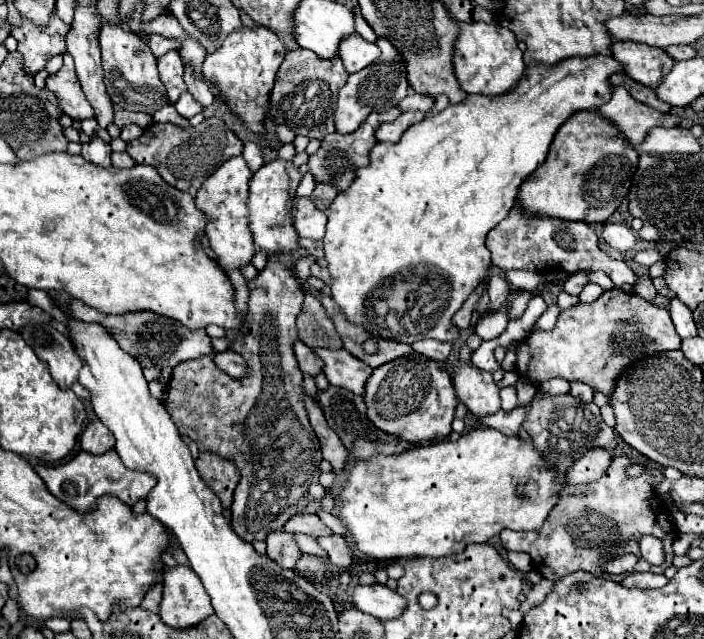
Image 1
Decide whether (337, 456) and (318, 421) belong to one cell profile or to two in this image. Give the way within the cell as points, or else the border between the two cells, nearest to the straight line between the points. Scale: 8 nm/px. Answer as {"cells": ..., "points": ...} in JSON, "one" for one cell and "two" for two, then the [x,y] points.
{"cells":"one","points":[[332,437]]}

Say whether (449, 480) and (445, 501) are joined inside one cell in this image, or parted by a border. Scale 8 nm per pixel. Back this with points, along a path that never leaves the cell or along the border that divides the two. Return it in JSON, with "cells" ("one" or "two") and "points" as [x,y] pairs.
{"cells":"one","points":[[445,491]]}

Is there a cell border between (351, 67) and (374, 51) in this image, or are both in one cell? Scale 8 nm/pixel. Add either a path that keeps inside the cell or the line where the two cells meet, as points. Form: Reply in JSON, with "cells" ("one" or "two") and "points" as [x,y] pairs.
{"cells":"one","points":[[348,61]]}

